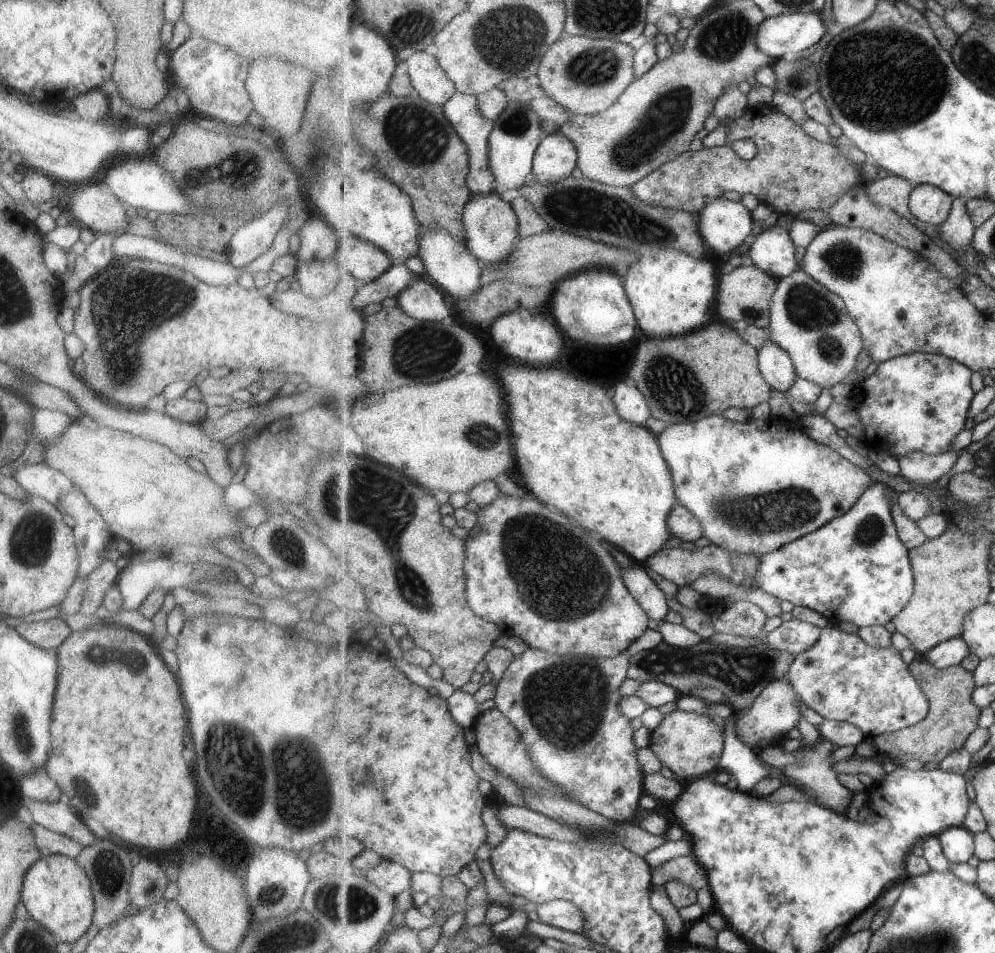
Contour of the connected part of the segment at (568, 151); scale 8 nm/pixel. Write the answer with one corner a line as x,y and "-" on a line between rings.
561,130
545,136
534,158
533,176
539,184
559,184
578,168
578,148

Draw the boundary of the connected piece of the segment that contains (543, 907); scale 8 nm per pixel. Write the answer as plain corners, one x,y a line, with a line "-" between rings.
563,899
551,900
530,906
535,909
539,921
563,930
582,934
585,918
581,908
571,901

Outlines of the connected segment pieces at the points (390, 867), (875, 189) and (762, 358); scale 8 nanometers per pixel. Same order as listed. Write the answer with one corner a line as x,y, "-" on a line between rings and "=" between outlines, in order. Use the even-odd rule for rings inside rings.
384,859
379,866
364,874
369,882
381,888
391,896
399,896
407,888
411,888
413,873
402,864
389,859
=
888,174
884,179
879,179
869,183
867,194
873,204
885,206
909,218
915,220
915,216
910,209
910,196
918,184
913,184
906,178
=
767,342
759,351
759,366
767,382
776,390
788,395
793,382
799,378
791,356
775,342

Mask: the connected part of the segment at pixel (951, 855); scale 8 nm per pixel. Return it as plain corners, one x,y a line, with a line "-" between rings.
947,827
938,837
950,862
966,863
975,854
975,833
967,827

